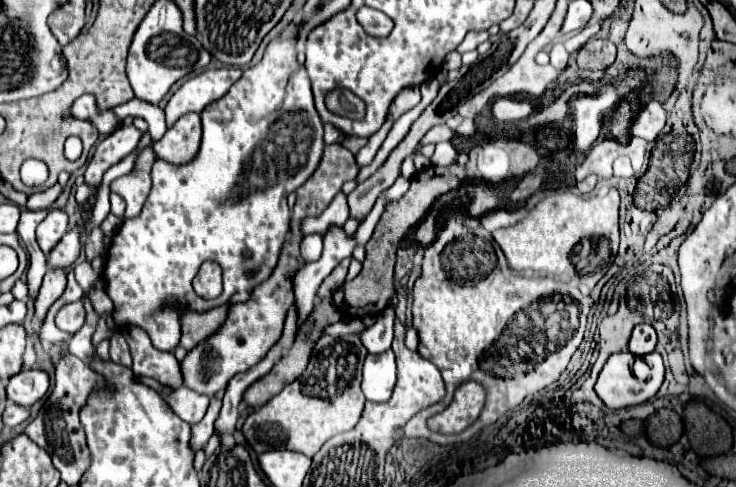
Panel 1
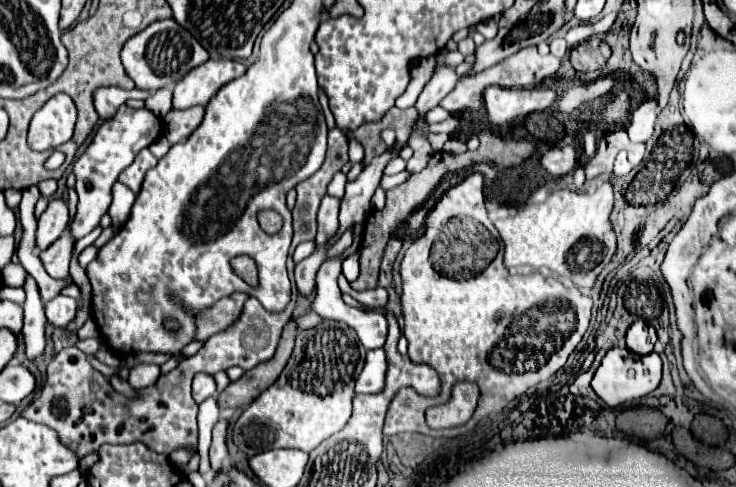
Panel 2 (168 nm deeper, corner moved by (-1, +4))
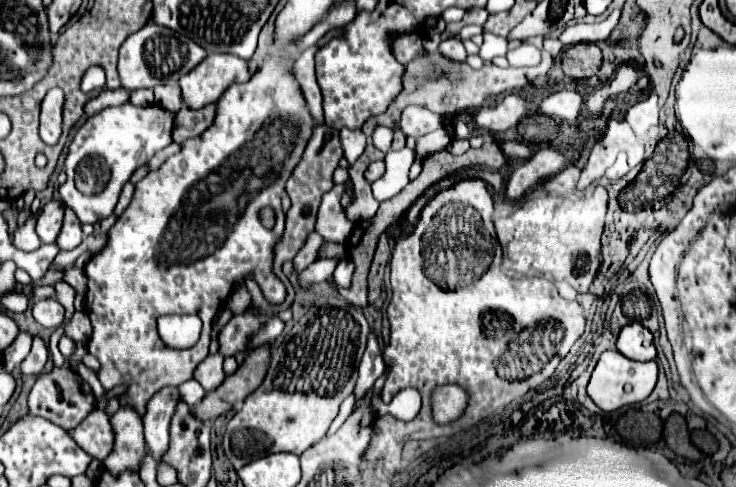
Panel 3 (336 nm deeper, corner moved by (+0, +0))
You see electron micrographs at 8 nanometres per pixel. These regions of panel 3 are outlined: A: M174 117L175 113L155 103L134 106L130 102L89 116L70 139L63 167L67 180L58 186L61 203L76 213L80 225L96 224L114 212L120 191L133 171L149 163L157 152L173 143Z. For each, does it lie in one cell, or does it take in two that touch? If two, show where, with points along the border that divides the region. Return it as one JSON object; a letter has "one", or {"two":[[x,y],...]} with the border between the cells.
{"A":"one"}

